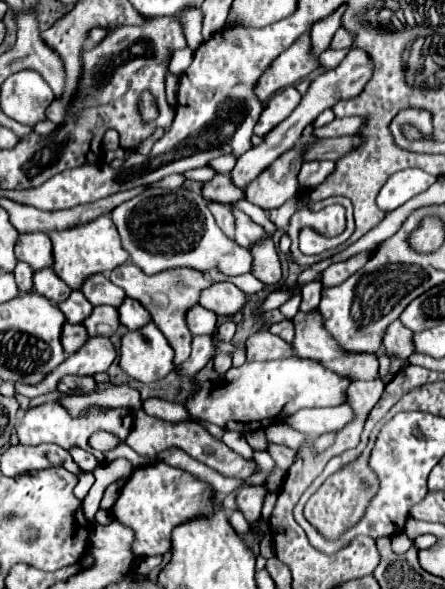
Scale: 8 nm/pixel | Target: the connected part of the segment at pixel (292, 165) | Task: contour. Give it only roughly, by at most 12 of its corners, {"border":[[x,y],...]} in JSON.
{"border":[[298,148],[246,186],[246,200],[272,210],[298,194]]}

